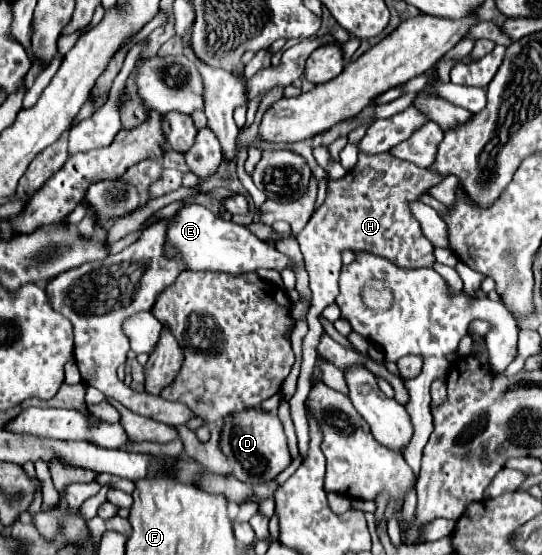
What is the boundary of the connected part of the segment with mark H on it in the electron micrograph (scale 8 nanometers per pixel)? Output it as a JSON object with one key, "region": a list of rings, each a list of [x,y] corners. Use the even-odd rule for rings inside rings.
{"region":[[[360,153],[358,163],[338,181],[328,183],[328,195],[324,205],[310,217],[308,225],[298,235],[298,243],[306,261],[306,269],[310,273],[310,291],[312,291],[311,307],[306,315],[308,333],[302,342],[302,371],[298,377],[298,389],[290,399],[292,421],[296,427],[298,447],[302,459],[308,455],[310,435],[308,435],[308,419],[304,415],[304,401],[308,395],[308,381],[316,363],[317,346],[324,329],[318,315],[334,303],[339,294],[338,280],[342,267],[342,249],[352,251],[374,251],[402,267],[432,267],[434,263],[434,245],[422,235],[418,221],[412,217],[408,209],[408,199],[416,201],[428,187],[440,183],[440,177],[430,173],[428,169],[420,169],[414,163],[406,163],[402,159],[394,159],[390,153],[364,155]]]}

